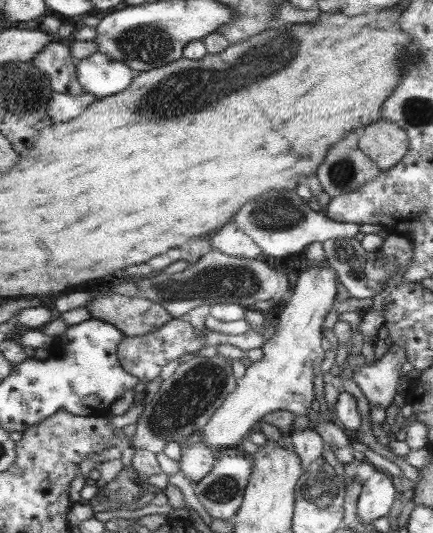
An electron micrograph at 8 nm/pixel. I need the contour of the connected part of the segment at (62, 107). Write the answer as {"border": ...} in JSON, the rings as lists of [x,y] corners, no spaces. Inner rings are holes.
{"border":[[[86,93],[80,96],[72,96],[67,94],[56,94],[50,100],[49,110],[50,119],[54,124],[66,123],[80,116],[90,105],[98,100],[98,95]]]}

